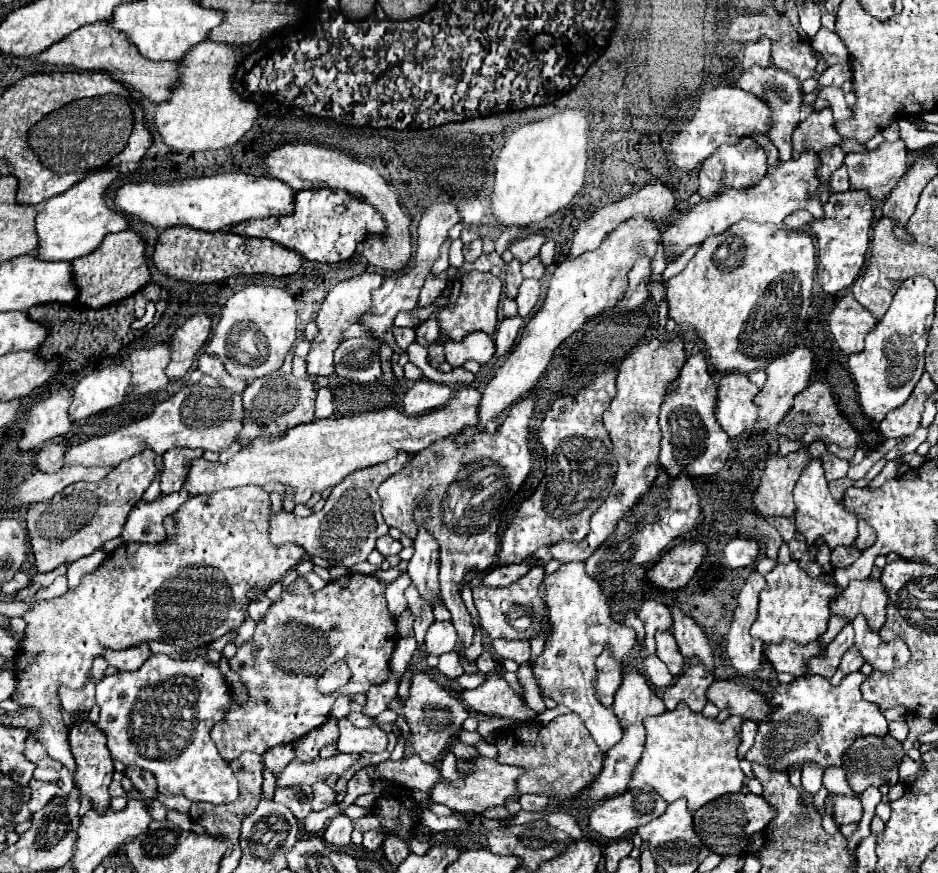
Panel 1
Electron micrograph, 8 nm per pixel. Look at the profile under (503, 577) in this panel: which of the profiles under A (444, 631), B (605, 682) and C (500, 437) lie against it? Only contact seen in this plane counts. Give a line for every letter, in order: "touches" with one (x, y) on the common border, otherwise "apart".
A: apart
B: apart
C: touches (489, 569)

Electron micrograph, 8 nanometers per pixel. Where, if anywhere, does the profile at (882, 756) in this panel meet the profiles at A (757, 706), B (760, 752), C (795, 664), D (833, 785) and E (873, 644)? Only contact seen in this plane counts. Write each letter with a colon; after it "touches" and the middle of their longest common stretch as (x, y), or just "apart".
A: apart
B: touches (854, 741)
C: apart
D: touches (848, 782)
E: apart

